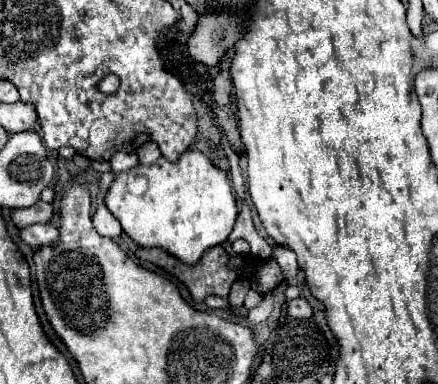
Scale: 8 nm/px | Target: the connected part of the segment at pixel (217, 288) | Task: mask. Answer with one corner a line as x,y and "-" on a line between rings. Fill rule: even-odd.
214,246
214,248
210,248
210,250
200,258
200,262
194,264
194,266
184,264
184,262
180,262
178,258
170,256
170,254
164,252
164,250
158,250
158,248
138,248
138,250
136,250
136,258
140,258
140,260
148,260
148,262
152,262
152,264
164,268
168,274
176,276
176,278
178,278
178,280
190,290
190,294
192,294
192,298
194,298
196,302
202,302
202,300
204,300
206,296
210,296
210,294
228,296
230,286
232,286
232,282
236,280
234,272
230,272
230,270
226,268
228,252
224,250
224,246

